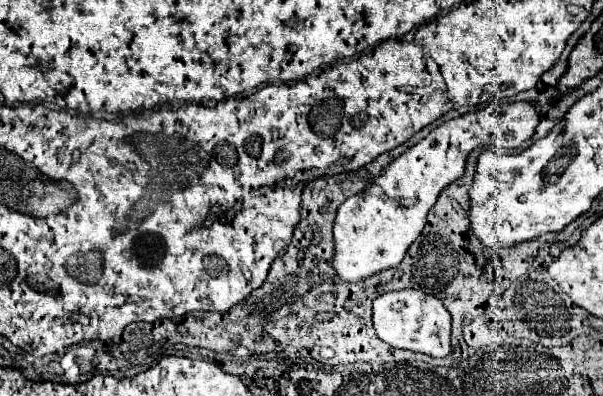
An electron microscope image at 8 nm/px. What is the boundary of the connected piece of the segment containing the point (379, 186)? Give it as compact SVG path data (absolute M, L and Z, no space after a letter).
M505 103L461 115L433 129L425 139L393 159L367 189L349 197L337 209L333 223L337 251L333 267L337 275L345 281L359 281L377 271L397 267L407 249L421 235L427 213L435 205L439 193L463 175L467 155L475 147L487 145L517 149L533 137L537 125L539 113L533 103Z

